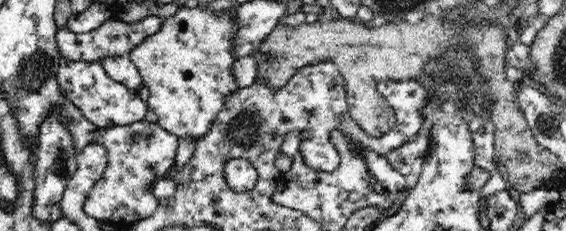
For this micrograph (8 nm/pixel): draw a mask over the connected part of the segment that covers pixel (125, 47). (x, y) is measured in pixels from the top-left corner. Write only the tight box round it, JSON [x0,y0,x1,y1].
[56,17,163,62]

